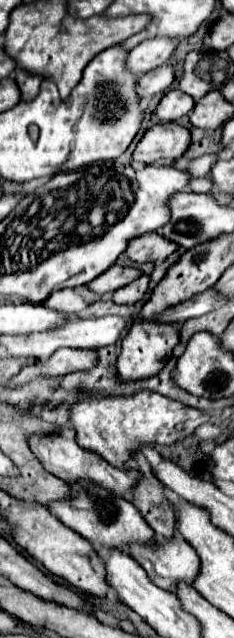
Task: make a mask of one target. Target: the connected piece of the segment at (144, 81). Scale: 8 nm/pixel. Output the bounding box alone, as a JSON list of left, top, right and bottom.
[139,64,175,98]

